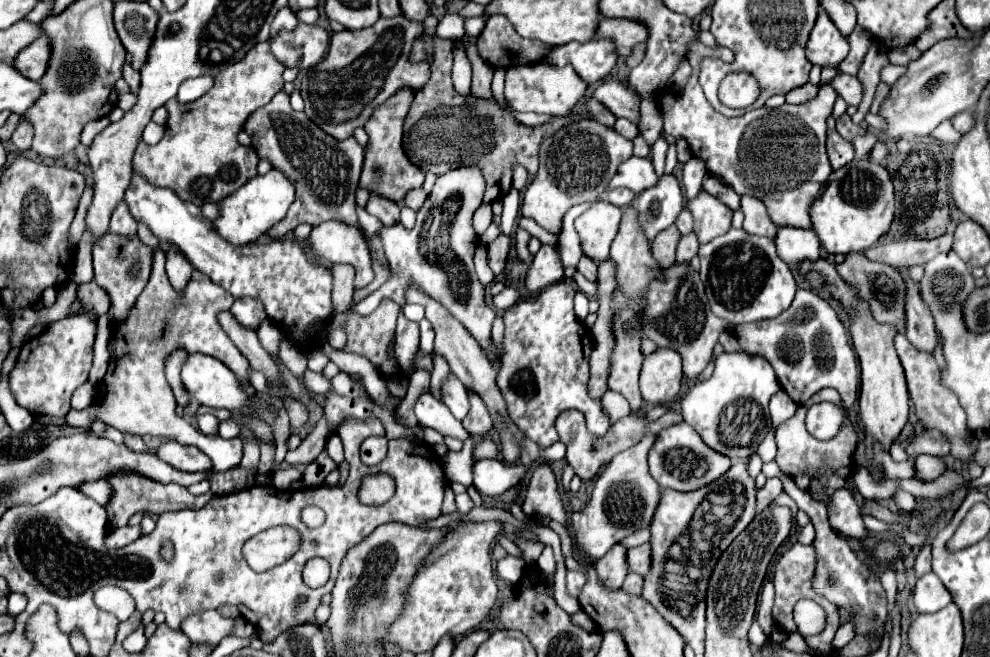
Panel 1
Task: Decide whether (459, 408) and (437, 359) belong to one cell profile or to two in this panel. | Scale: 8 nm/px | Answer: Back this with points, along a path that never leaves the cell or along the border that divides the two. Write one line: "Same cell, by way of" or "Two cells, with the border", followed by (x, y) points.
Two cells, with the border (441, 401), (440, 393), (438, 390), (440, 389), (441, 381), (444, 381), (445, 377), (448, 377), (451, 371)

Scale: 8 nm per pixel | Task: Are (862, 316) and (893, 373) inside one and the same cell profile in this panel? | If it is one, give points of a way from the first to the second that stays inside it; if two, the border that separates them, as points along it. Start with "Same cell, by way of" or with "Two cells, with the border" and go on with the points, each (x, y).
Same cell, by way of (884, 368)

